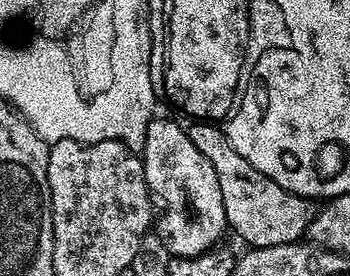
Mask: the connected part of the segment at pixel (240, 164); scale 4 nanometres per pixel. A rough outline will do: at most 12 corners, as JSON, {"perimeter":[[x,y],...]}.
{"perimeter":[[223,127],[186,131],[248,248],[297,243],[313,201],[254,170]]}

